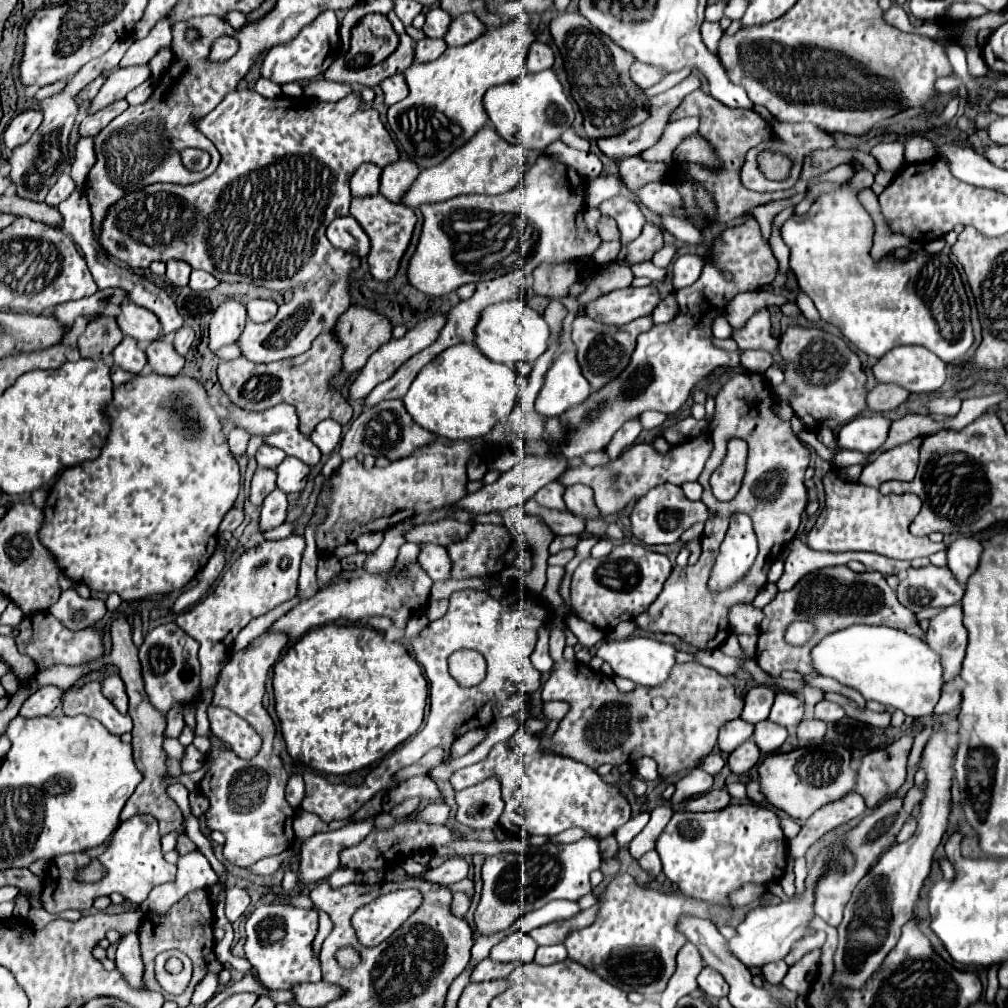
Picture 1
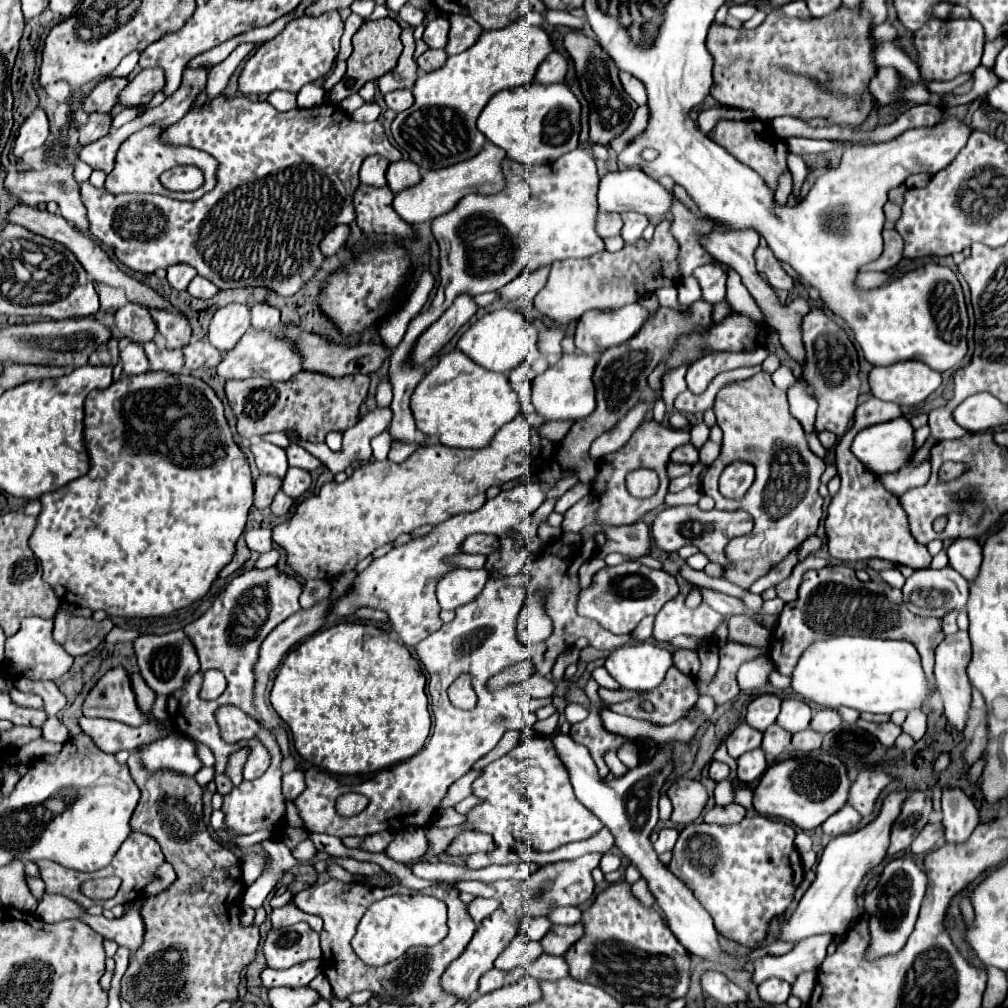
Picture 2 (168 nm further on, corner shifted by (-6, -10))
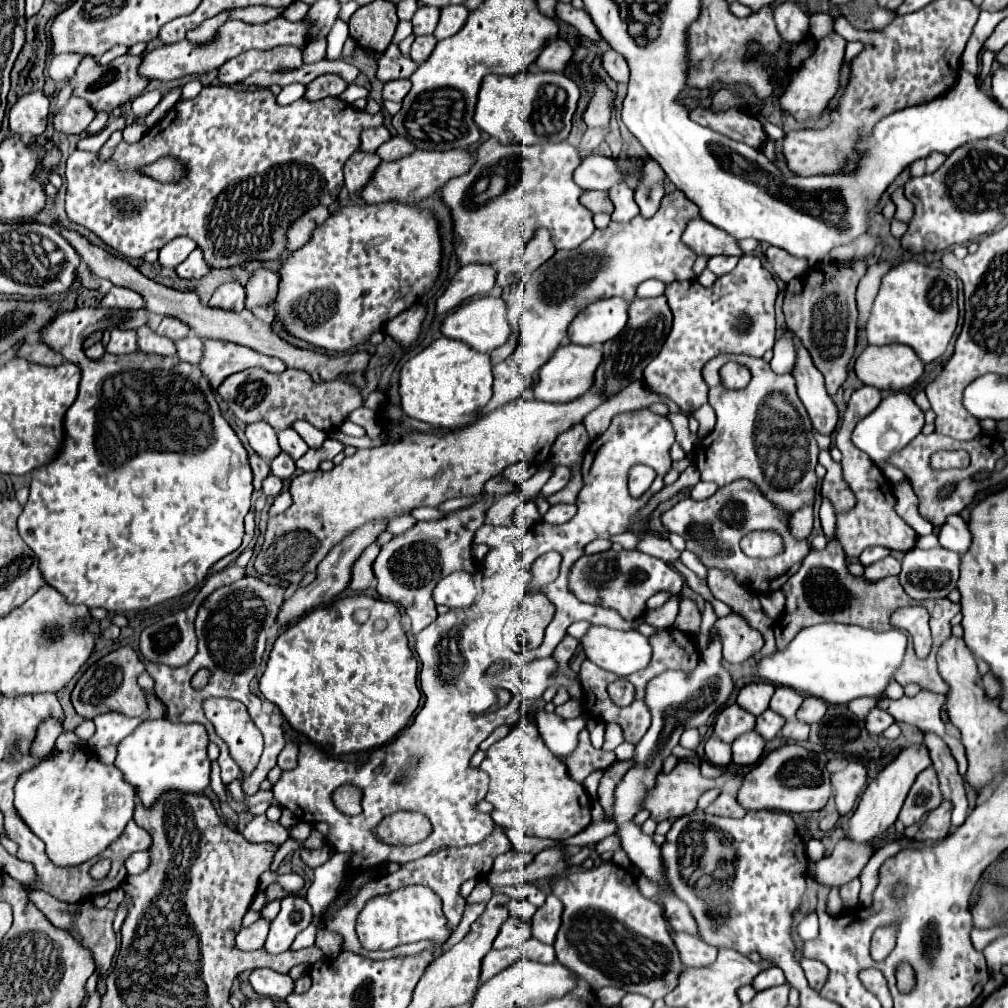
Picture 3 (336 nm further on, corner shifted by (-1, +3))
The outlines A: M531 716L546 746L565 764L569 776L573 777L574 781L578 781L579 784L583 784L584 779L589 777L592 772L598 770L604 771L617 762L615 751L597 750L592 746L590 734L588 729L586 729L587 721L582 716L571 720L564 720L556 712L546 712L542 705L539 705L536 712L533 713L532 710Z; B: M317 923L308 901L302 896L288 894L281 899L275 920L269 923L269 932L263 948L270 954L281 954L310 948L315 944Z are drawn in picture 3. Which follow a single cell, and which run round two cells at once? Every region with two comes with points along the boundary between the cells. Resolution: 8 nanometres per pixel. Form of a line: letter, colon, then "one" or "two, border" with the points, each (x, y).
A: two, border (585, 729), (577, 735), (577, 745), (571, 754), (557, 755)
B: two, border (314, 921), (291, 942), (290, 948)

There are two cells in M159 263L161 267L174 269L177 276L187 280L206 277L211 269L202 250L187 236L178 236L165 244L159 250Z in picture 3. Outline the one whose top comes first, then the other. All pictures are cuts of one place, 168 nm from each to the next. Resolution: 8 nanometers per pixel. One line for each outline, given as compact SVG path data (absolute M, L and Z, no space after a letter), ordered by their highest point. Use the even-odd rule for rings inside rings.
M178 236L159 250L159 263L161 267L173 269L183 260L186 260L195 248L197 248L197 244L190 237Z
M197 247L186 260L173 269L180 278L191 280L206 277L211 268L204 259L202 250Z

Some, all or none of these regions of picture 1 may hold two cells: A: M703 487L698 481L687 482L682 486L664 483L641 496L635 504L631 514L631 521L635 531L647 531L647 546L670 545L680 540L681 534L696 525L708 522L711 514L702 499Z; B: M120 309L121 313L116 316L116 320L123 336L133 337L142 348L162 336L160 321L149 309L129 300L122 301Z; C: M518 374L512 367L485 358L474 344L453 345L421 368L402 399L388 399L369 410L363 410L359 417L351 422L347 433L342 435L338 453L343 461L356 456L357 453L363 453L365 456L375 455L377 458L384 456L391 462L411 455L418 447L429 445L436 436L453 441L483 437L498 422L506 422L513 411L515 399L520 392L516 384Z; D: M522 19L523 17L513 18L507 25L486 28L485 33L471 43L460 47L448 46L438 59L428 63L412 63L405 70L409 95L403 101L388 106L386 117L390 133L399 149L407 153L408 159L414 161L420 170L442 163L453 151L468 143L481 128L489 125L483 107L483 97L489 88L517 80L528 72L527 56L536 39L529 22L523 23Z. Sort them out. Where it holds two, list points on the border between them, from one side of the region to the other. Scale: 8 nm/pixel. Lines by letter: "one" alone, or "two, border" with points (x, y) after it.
A: two, border (682, 486), (682, 490), (688, 498), (699, 500)
B: one
C: two, border (402, 399), (404, 409), (411, 418), (435, 436)
D: one

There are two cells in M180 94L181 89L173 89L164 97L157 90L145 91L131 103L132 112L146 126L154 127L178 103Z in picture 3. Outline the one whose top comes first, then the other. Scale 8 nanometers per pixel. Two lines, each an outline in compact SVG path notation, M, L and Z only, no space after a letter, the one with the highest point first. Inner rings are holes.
M173 89L165 94L160 100L160 103L156 105L152 113L148 113L147 116L140 118L140 121L146 126L154 127L163 117L166 117L166 113L178 103L180 99L181 89Z
M157 90L145 91L143 95L138 96L131 103L132 112L138 119L143 118L154 111L162 97L162 93L157 92Z

